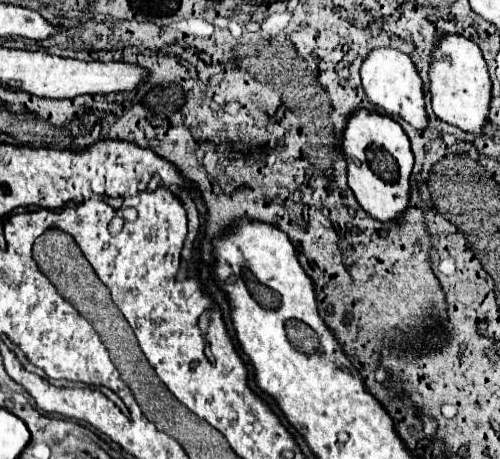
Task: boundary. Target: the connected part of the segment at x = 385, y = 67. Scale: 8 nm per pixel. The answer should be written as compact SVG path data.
M376 48L366 56L360 68L360 76L362 76L362 88L368 100L374 106L382 108L382 112L390 116L400 116L416 130L426 130L430 126L430 120L426 114L426 100L424 100L424 84L410 56L394 48Z

